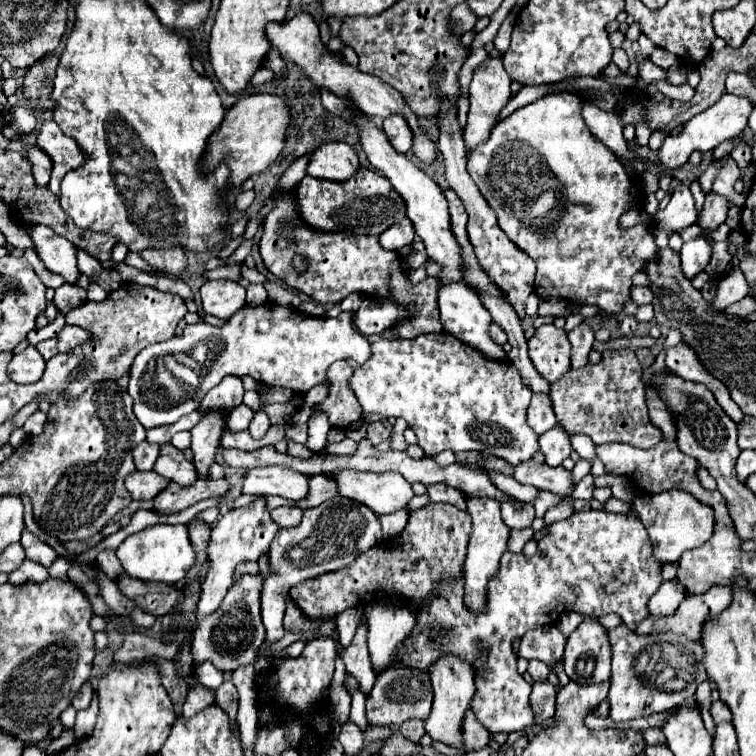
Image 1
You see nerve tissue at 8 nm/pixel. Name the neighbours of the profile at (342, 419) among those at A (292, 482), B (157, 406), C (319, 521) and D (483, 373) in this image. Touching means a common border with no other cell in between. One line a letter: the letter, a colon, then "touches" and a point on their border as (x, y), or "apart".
A: apart
B: touches (328, 370)
C: apart
D: touches (354, 394)

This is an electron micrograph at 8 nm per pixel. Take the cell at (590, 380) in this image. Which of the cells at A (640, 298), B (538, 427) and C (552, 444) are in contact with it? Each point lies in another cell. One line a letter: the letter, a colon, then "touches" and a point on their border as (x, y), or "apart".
A: apart
B: touches (553, 409)
C: touches (563, 428)

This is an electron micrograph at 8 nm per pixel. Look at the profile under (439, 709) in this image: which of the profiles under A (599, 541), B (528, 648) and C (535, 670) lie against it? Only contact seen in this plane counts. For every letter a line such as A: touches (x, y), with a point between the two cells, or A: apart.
A: touches (466, 663)
B: apart
C: apart

